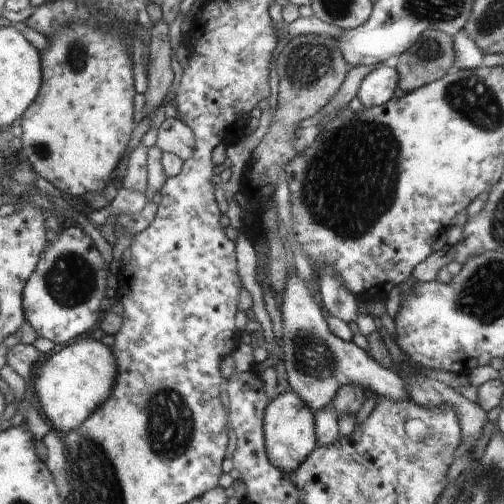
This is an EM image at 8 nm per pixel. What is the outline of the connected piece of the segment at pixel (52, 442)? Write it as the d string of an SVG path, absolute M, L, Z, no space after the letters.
M49 431L42 440L47 451L46 465L53 476L54 485L62 499L70 496L69 483L64 474L64 446L61 434L56 431Z

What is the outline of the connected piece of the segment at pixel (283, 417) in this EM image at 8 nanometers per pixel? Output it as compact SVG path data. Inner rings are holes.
M294 390L276 394L274 400L265 409L264 417L265 445L269 460L278 469L286 473L297 471L297 467L317 448L319 438L316 428L316 414Z

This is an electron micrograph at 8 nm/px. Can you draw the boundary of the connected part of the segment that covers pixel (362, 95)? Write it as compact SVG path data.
M383 63L362 80L357 98L362 101L364 107L389 103L396 92L396 86L399 86L398 76L399 73L394 70L394 65Z

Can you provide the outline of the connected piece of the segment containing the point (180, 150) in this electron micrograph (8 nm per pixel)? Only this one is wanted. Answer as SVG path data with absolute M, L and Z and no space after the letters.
M178 117L168 118L158 126L158 140L155 146L163 154L173 153L184 161L191 156L195 147L195 135Z

